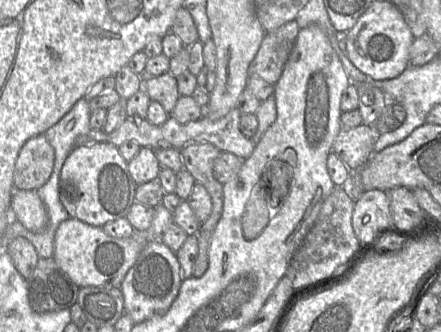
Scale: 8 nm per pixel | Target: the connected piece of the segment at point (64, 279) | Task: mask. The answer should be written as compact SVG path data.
M39 258L27 282L30 307L38 314L69 309L77 302L79 287L53 258Z

